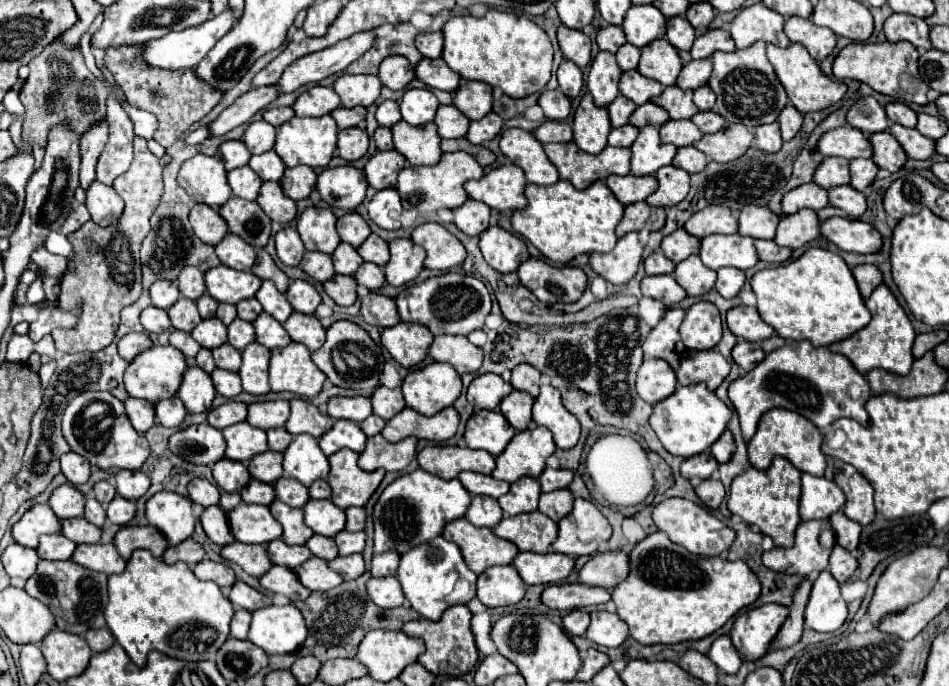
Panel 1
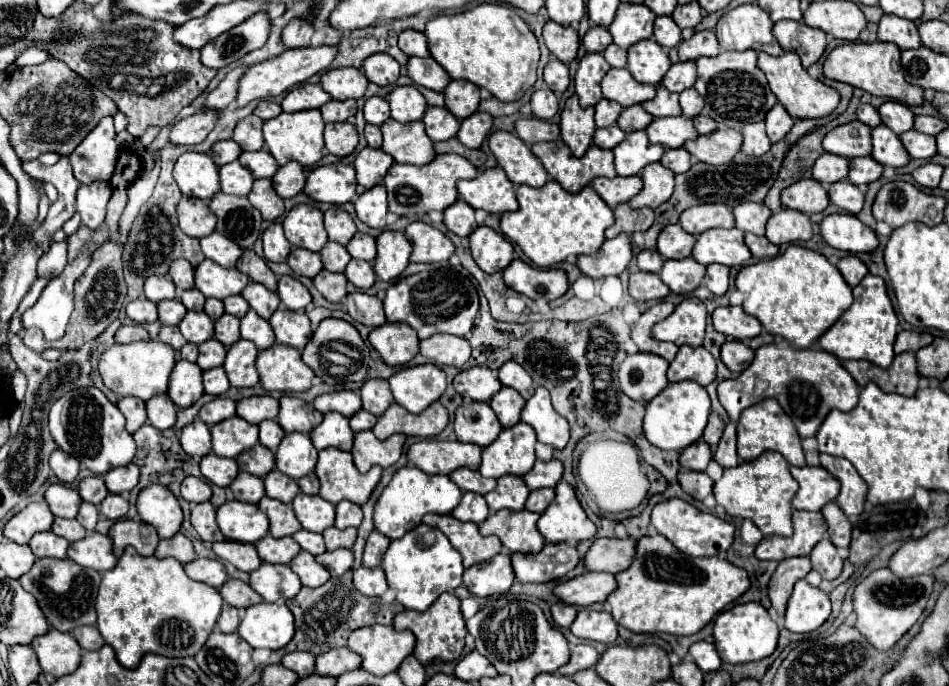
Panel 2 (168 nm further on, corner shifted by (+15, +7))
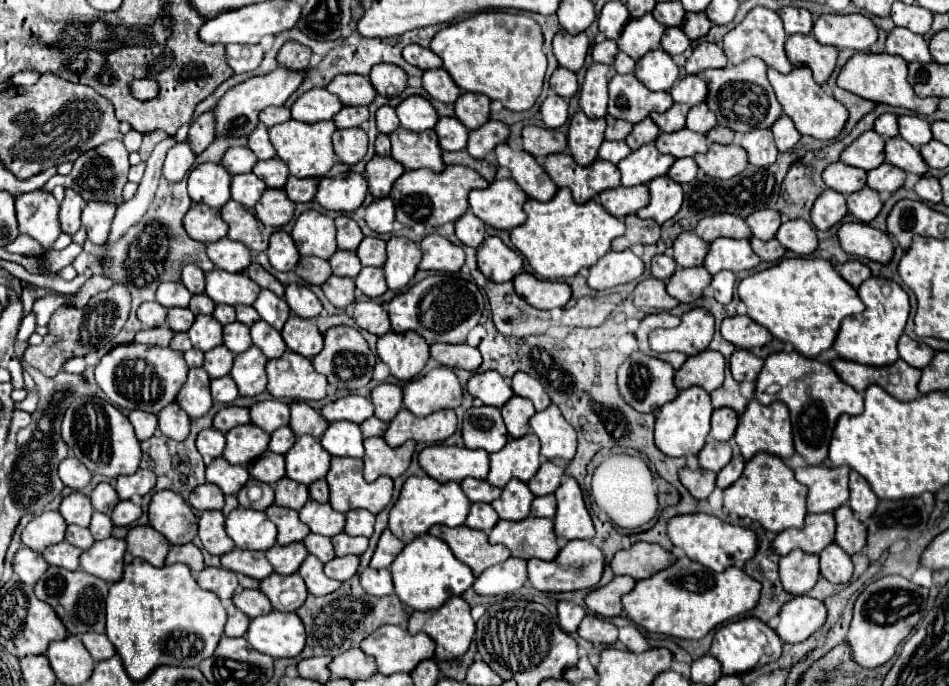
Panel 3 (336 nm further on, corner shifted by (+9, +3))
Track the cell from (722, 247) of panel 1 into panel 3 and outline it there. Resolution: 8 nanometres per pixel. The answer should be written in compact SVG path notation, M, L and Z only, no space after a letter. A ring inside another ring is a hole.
M726 237L712 241L710 251L704 259L704 267L712 275L716 275L722 269L728 269L732 273L754 269L754 267L758 267L758 263L760 263L760 259L752 251L750 241L746 241L746 239L726 239Z

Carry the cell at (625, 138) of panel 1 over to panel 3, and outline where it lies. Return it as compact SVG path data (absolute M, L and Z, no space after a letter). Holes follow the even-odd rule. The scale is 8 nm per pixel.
M604 141L600 147L598 157L610 163L620 163L624 157L628 157L632 151L624 141Z

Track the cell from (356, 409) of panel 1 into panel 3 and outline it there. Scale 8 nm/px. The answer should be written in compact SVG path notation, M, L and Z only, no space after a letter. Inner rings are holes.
M348 395L342 397L334 403L328 403L322 407L322 415L334 423L334 421L352 421L352 423L362 423L368 417L374 415L374 405L368 397L360 397L360 395Z

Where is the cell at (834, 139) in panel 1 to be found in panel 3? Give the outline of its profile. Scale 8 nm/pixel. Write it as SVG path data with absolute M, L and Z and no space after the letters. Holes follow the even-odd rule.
M866 131L852 145L848 145L848 149L844 149L840 161L864 171L880 167L886 161L884 145L886 141L876 131Z

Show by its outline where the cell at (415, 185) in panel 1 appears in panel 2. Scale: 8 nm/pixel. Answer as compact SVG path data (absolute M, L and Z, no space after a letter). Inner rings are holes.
M438 155L434 161L422 167L392 163L392 169L388 169L384 179L384 187L388 191L388 209L398 215L424 215L432 209L444 211L458 199L456 181L474 179L476 173L478 169L460 155Z

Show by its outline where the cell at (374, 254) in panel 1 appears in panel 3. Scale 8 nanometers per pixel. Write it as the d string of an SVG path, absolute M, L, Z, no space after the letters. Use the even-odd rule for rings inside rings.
M364 237L360 247L356 249L362 265L382 267L386 261L386 241L380 237Z

